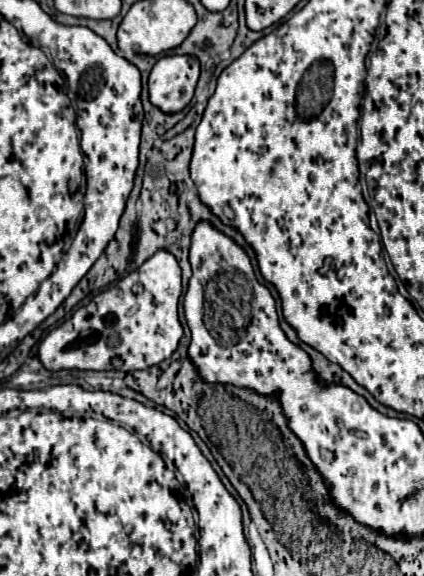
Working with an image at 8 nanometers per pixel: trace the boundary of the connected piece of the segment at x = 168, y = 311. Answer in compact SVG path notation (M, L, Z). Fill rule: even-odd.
M161 249L153 257L149 257L137 271L131 271L115 287L109 287L99 295L95 295L87 303L87 307L85 305L79 307L69 321L55 327L43 339L39 347L39 359L49 371L61 371L61 369L137 371L153 367L163 359L167 359L177 349L177 343L183 337L183 327L179 321L179 297L181 297L181 267L169 251ZM135 283L143 287L141 293L133 293Z

